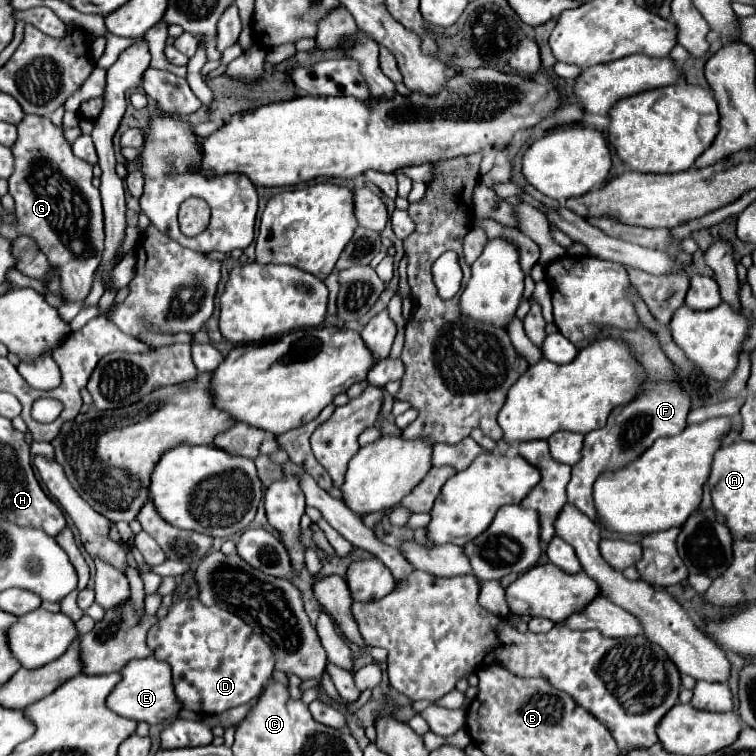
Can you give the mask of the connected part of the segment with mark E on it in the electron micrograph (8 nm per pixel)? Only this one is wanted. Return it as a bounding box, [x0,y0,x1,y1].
[107,657,181,725]

